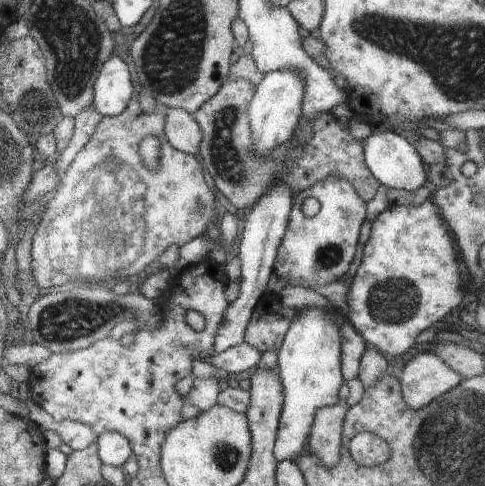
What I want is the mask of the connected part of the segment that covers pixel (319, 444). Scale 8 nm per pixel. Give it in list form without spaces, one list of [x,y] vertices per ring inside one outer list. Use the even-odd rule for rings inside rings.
[[[338,402],[315,414],[306,449],[326,469],[333,469],[340,462],[343,420],[348,408],[346,402]]]

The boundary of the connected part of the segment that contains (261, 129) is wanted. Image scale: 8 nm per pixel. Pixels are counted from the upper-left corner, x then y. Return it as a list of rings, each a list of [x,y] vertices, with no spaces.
[[[272,71],[262,77],[247,108],[251,139],[257,155],[268,155],[272,149],[286,144],[295,136],[303,94],[303,80],[294,71]]]

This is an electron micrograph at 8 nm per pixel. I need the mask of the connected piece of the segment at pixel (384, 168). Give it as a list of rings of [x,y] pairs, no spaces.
[[[392,131],[373,132],[363,142],[363,157],[371,173],[380,184],[388,189],[402,189],[405,192],[414,192],[426,182],[426,173],[422,159],[415,146],[403,136]]]

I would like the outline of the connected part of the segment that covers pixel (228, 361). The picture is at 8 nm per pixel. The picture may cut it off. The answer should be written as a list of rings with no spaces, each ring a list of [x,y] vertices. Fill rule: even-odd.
[[[244,342],[226,349],[224,352],[210,355],[206,358],[206,362],[232,376],[233,374],[246,372],[246,370],[255,369],[261,354],[259,350]]]

